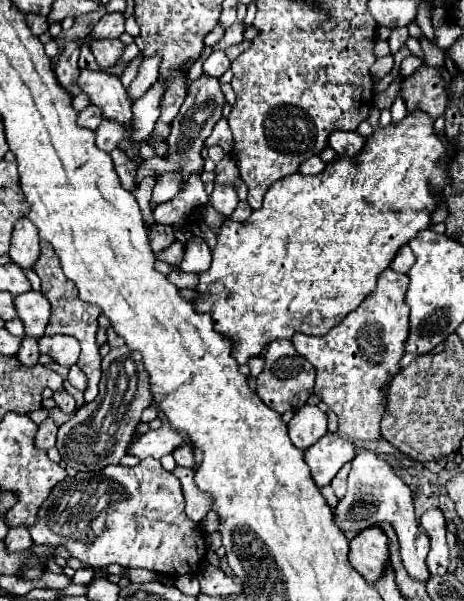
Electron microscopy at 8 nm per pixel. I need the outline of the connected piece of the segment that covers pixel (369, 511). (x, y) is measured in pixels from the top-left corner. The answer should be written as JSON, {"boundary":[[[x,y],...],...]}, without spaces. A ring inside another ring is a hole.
{"boundary":[[[361,451],[353,461],[351,461],[351,471],[349,471],[349,483],[347,483],[347,493],[345,497],[339,499],[333,521],[335,525],[347,533],[347,531],[361,531],[369,525],[387,521],[393,525],[397,539],[399,539],[399,553],[405,571],[409,573],[411,579],[417,581],[427,581],[427,553],[429,553],[429,537],[419,529],[419,523],[413,513],[413,501],[411,501],[411,489],[395,475],[393,467],[379,459],[373,451]]]}

